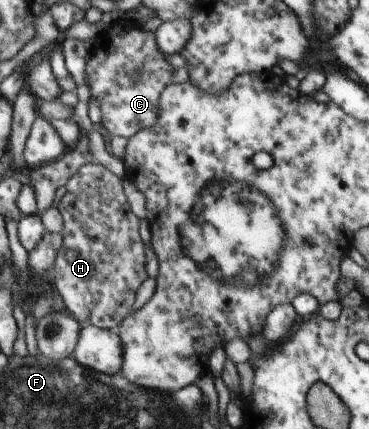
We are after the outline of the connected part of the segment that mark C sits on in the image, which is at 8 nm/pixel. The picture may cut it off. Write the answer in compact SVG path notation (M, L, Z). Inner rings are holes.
M121 21L117 24L115 30L107 34L107 43L88 59L86 71L91 95L103 112L103 126L113 136L127 137L129 140L146 128L155 127L161 118L161 97L172 83L172 74L176 70L170 64L168 54L162 53L156 33L148 33L144 27L133 22Z

